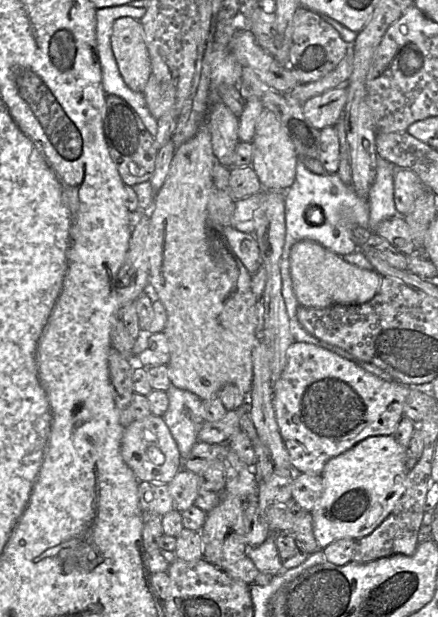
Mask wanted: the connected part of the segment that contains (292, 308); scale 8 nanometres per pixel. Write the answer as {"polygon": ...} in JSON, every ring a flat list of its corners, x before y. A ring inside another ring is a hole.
{"polygon":[[298,156,296,175,293,184,284,193,285,202,285,240,279,262,281,275,281,294,285,303,289,321,299,329,306,331,298,322,296,299,290,274,290,250,299,241,313,241,329,251,344,256,354,253,357,245,353,241,352,231,355,227,368,227,368,198,359,197,351,184,345,184,338,175,325,173,315,175,304,165]]}

